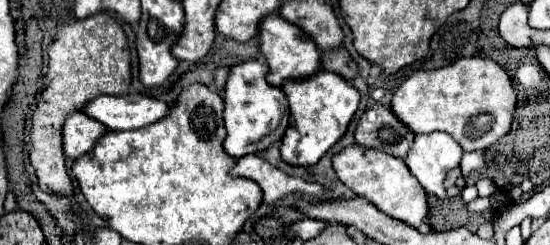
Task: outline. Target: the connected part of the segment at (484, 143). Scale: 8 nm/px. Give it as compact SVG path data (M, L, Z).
M459 58L451 66L437 70L415 70L393 94L391 110L415 134L443 130L451 134L463 150L489 148L511 130L515 118L517 92L509 74L487 58Z

